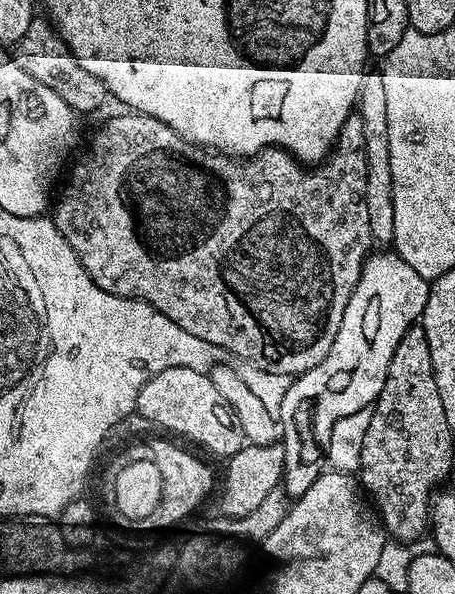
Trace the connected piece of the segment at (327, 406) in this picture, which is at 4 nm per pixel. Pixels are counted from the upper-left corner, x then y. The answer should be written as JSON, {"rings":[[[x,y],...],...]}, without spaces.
{"rings":[[[394,252],[372,253],[363,264],[341,316],[341,328],[321,364],[298,375],[277,411],[285,452],[281,489],[288,499],[300,498],[324,473],[333,424],[353,412],[368,409],[379,397],[389,372],[389,360],[410,326],[420,321],[427,303],[428,279],[417,276]]]}

